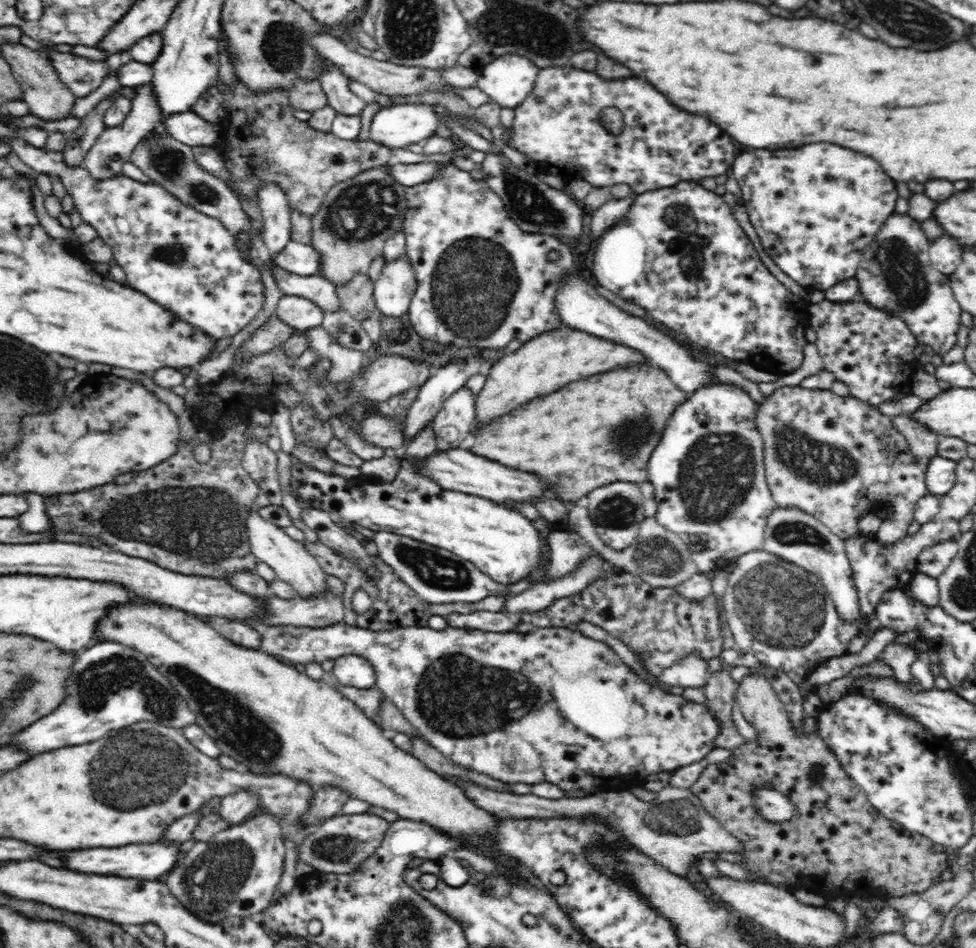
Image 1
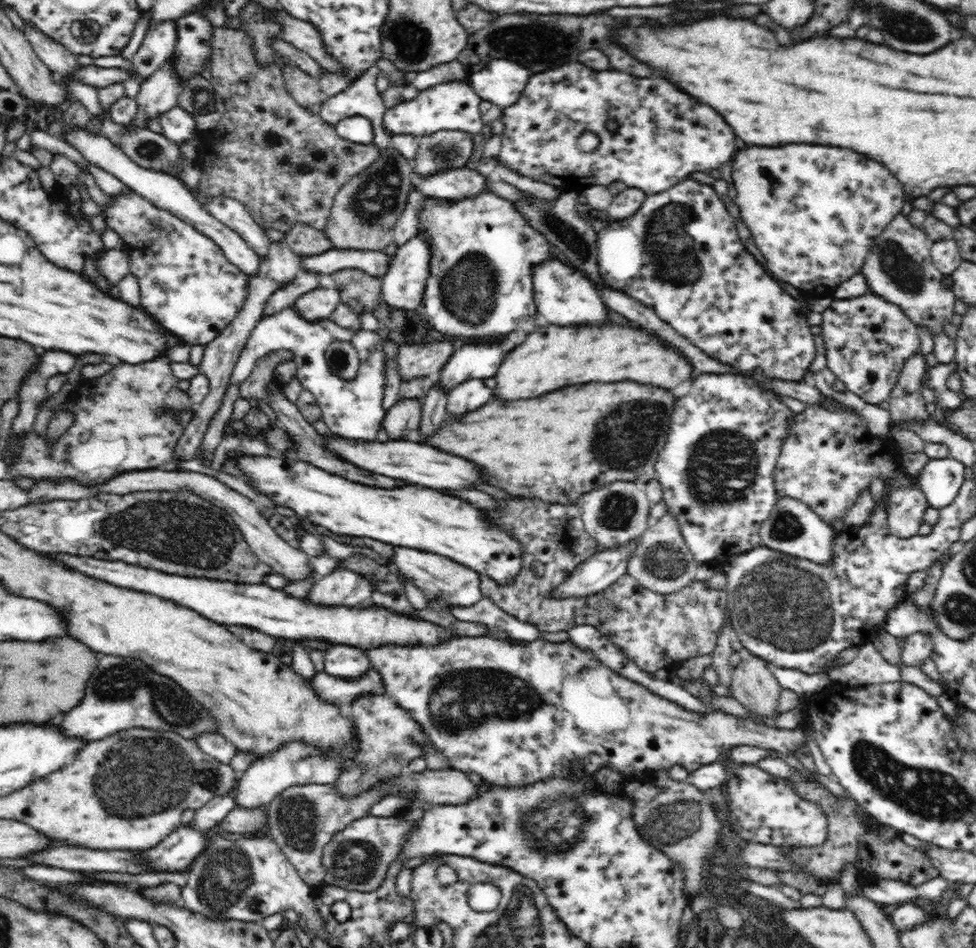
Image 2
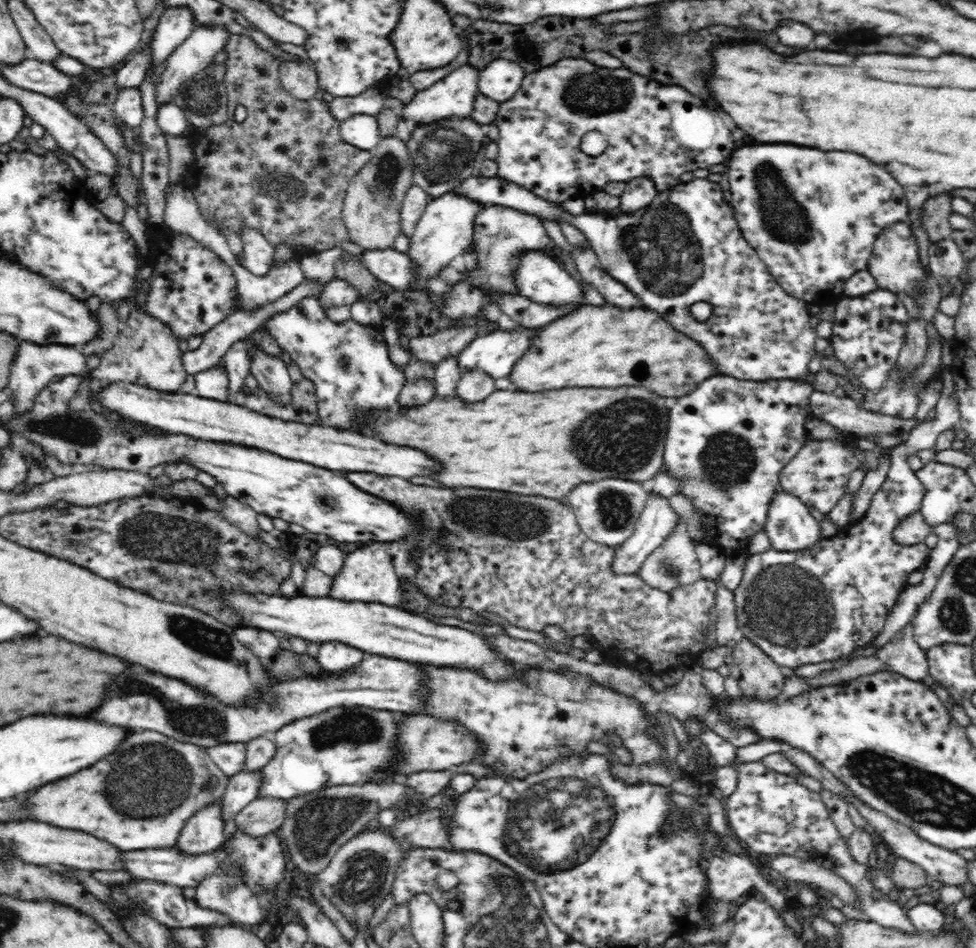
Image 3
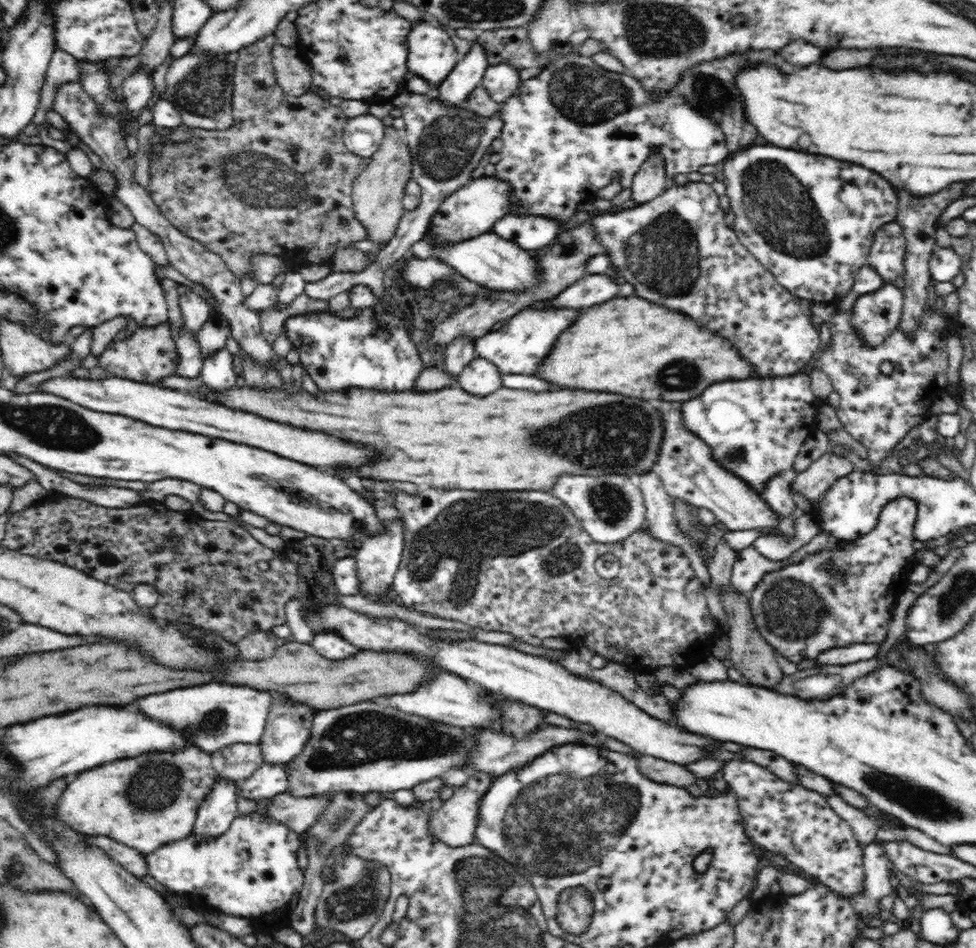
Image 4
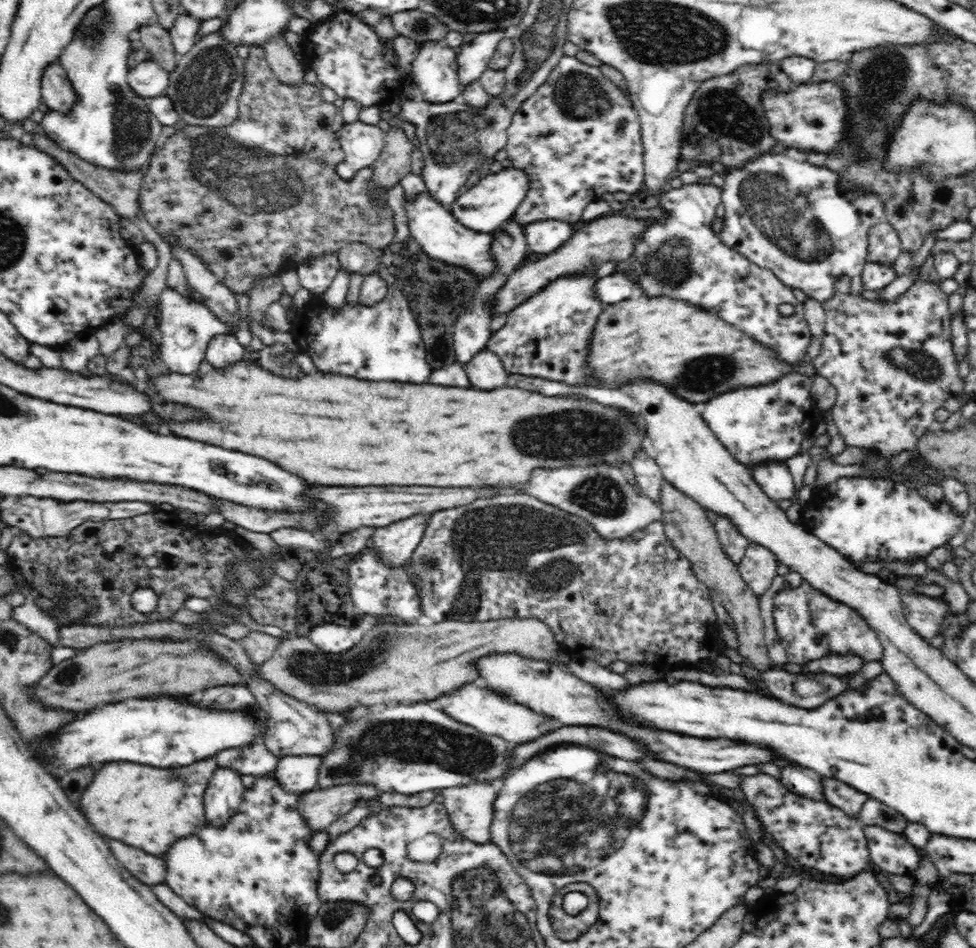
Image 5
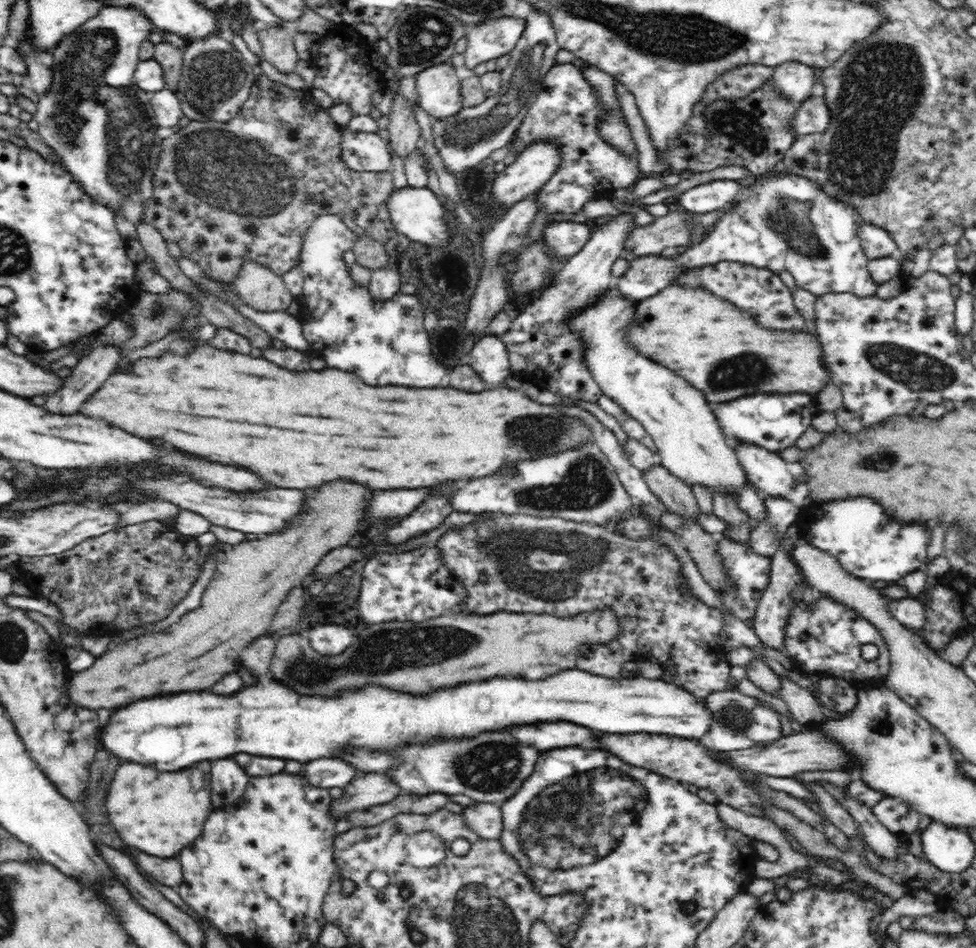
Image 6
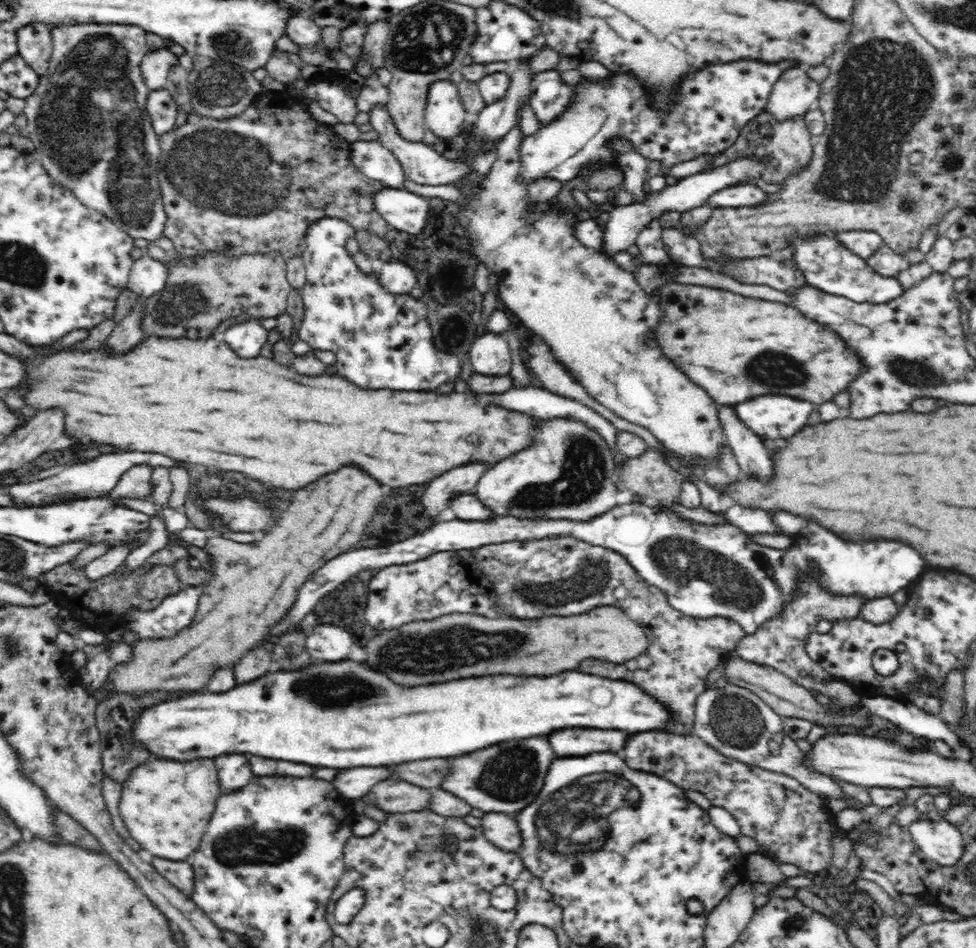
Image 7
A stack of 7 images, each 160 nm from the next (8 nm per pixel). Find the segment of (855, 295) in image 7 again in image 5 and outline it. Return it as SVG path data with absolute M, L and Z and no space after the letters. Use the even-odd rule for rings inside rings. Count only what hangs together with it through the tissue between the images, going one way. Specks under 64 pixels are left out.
M780 150L762 154L740 170L729 170L721 186L725 214L720 241L750 262L770 269L786 286L799 288L807 297L821 303L834 296L835 286L840 282L848 283L850 293L861 295L864 292L862 270L868 261L868 233L871 226L885 220L885 205L877 194L863 188L840 192L838 174L810 162L800 162L802 158ZM614 272L611 275L598 278L594 284L598 299L606 306L630 299L636 288L642 290L640 283L625 272Z

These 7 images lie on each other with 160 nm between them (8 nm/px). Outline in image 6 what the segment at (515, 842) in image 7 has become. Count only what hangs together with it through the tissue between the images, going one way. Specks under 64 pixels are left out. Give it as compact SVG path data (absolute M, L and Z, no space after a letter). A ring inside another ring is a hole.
M475 802L462 808L462 819L478 837L499 840L502 836L501 805L494 802Z

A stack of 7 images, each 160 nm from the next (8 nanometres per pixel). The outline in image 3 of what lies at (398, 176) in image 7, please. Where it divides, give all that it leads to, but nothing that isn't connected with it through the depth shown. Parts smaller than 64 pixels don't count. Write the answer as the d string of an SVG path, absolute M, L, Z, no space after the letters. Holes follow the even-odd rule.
M355 114L341 122L340 136L352 146L369 151L381 139L378 119L368 114Z

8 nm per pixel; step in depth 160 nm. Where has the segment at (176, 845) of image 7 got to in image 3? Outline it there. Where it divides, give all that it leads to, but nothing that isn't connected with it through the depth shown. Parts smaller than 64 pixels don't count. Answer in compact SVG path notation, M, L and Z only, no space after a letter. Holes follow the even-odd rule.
M140 732L140 734L128 736L126 742L116 752L116 756L108 756L106 760L100 760L100 764L94 764L72 776L66 776L64 780L46 784L32 798L23 796L24 807L28 808L28 820L48 822L58 828L84 830L126 852L176 846L176 840L186 821L198 809L221 800L229 777L215 766L203 747L195 744L180 742L174 738L162 736L158 732Z

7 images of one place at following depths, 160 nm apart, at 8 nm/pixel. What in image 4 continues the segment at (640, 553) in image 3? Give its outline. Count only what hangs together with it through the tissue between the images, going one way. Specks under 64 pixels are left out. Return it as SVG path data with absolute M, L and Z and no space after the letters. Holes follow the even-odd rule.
M644 472L635 477L635 481L640 487L643 494L643 500L647 509L646 520L644 520L645 528L648 529L648 533L654 536L654 539L662 540L662 542L670 543L676 545L686 553L686 556L690 559L690 564L692 565L697 578L701 582L702 586L708 587L711 585L711 577L709 571L707 570L707 565L704 563L702 557L699 555L697 546L691 542L689 536L682 532L675 522L675 504L676 500L672 499L671 496L664 489L663 483L660 481L658 474L654 472Z

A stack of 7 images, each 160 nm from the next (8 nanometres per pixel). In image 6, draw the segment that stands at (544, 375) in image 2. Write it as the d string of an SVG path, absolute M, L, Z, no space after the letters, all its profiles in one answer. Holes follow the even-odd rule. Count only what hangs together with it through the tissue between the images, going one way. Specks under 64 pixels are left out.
M670 285L660 290L656 296L638 301L634 309L636 312L632 324L626 330L626 341L634 345L640 355L670 368L672 372L688 380L694 388L704 392L709 403L730 402L740 396L750 396L758 392L801 392L815 396L831 382L830 371L822 363L822 347L817 335L807 330L772 332L760 326L754 318L744 316L730 301L706 289Z

